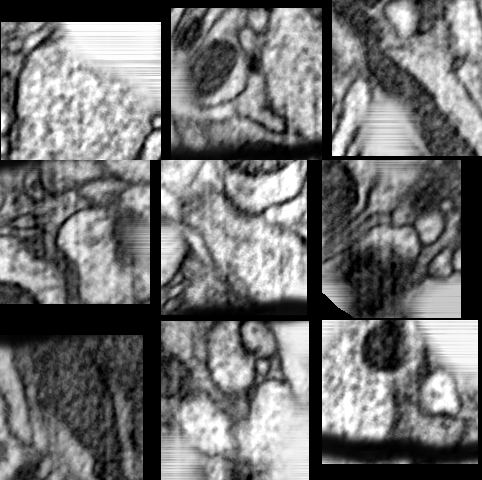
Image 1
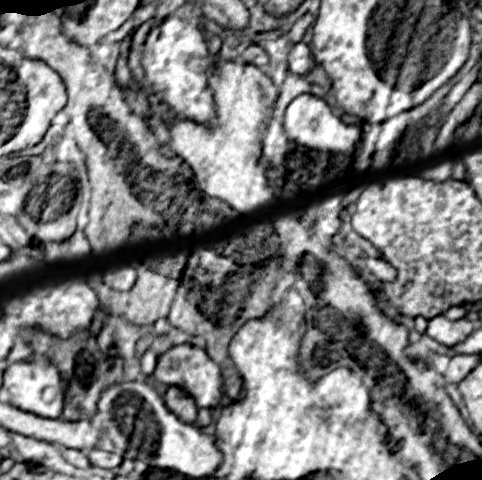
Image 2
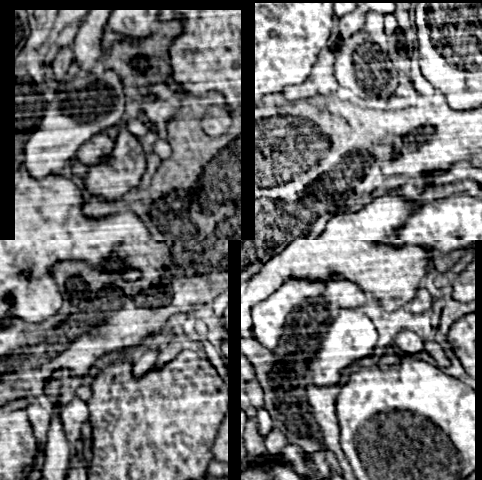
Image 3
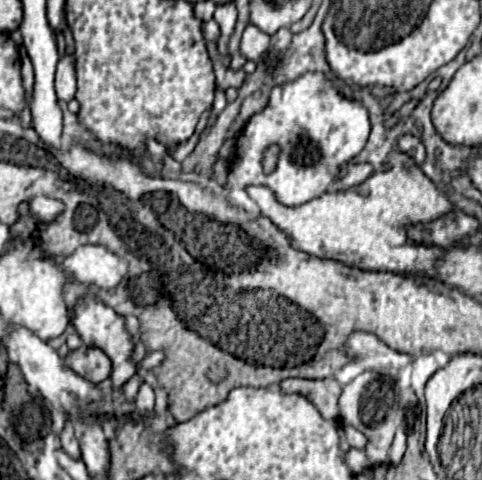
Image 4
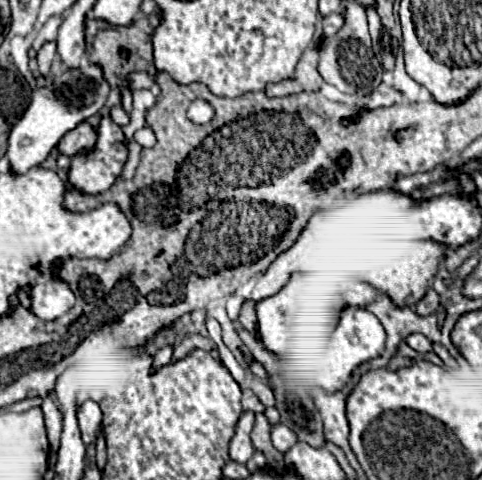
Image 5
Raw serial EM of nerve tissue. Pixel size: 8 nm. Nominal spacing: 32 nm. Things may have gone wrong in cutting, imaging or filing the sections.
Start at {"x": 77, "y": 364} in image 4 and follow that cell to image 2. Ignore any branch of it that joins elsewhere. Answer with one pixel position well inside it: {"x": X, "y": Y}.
{"x": 177, "y": 399}

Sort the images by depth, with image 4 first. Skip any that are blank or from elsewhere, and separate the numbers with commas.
4, 1, 5, 3, 2

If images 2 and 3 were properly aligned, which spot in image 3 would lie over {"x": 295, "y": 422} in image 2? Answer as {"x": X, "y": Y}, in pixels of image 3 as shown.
{"x": 21, "y": 246}

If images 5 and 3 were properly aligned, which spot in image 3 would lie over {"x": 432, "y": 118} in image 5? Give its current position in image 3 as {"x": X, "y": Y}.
{"x": 446, "y": 120}

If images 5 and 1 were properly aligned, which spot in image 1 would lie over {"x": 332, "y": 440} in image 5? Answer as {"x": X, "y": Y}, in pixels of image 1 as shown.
{"x": 381, "y": 213}

